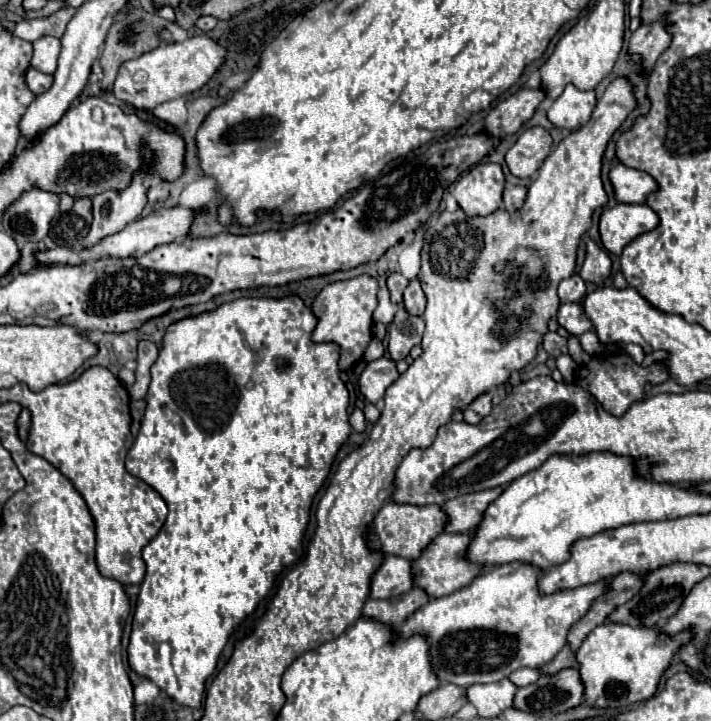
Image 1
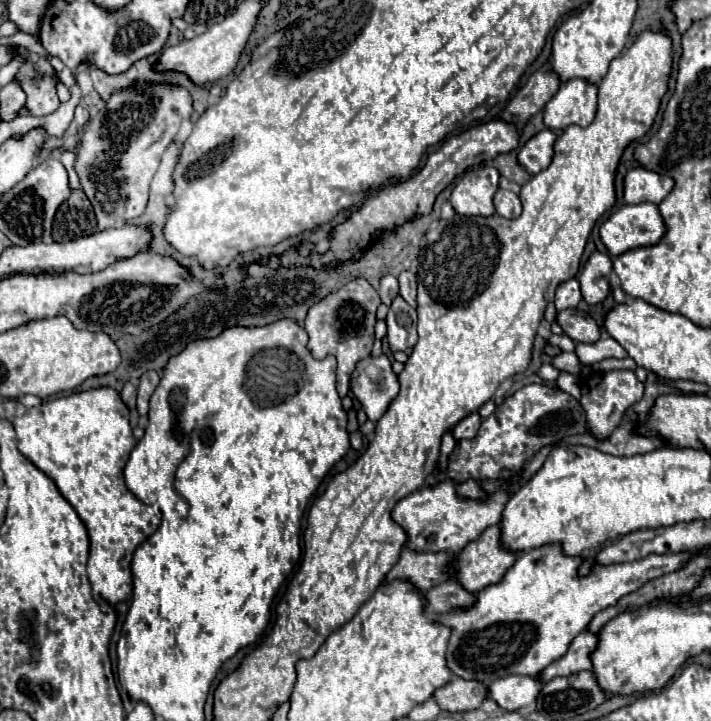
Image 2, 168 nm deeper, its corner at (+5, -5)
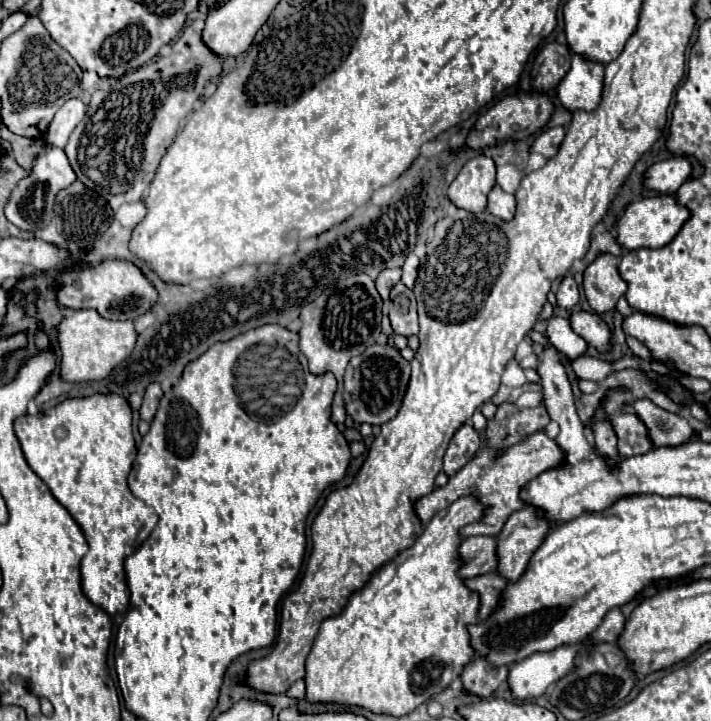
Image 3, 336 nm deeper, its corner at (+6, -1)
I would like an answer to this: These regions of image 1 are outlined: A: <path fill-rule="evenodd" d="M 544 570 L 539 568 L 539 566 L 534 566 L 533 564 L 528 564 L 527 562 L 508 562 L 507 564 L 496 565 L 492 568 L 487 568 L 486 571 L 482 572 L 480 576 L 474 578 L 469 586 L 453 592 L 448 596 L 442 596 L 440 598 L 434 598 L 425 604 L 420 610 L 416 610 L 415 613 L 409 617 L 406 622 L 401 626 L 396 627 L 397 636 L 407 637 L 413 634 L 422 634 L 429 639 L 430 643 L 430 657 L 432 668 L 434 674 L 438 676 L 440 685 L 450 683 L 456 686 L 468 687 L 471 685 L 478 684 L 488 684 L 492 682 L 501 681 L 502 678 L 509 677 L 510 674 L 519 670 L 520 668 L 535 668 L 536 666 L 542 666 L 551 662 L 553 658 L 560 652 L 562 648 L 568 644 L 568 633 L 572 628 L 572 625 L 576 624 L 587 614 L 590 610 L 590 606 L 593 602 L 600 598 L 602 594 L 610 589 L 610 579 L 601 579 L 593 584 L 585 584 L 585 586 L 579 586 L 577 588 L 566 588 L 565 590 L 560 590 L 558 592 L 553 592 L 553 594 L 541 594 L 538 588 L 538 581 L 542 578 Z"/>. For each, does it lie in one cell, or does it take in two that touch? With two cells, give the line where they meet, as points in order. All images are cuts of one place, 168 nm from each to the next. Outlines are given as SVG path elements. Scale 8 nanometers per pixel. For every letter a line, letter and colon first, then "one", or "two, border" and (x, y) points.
A: one

